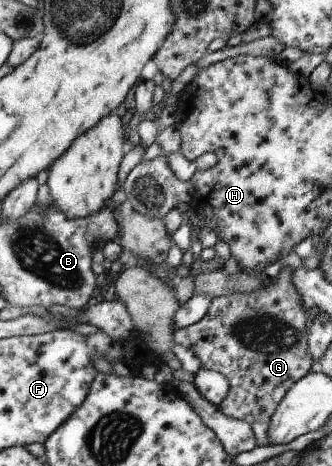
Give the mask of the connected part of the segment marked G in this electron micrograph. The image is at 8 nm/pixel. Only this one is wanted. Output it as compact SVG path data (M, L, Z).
M285 266L276 278L266 280L265 287L251 293L215 296L201 321L173 332L174 343L191 349L199 357L201 368L218 371L228 379L228 394L218 408L227 417L247 421L259 446L270 445L270 421L287 390L304 375L314 371L312 353L308 346L308 311L304 306L306 302L293 283L292 268Z

